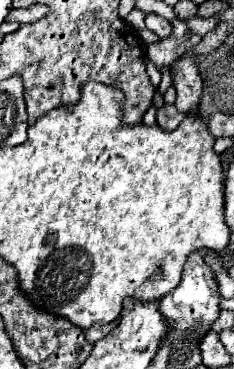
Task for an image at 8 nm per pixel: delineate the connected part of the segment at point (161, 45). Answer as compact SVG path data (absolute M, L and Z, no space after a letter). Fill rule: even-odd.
M170 20L172 24L172 34L164 40L160 40L158 44L150 44L146 46L146 56L156 64L156 68L160 66L172 66L172 62L182 56L184 52L190 52L198 42L200 36L192 34L186 26L186 22L182 20ZM186 34L190 34L190 38L186 38Z

